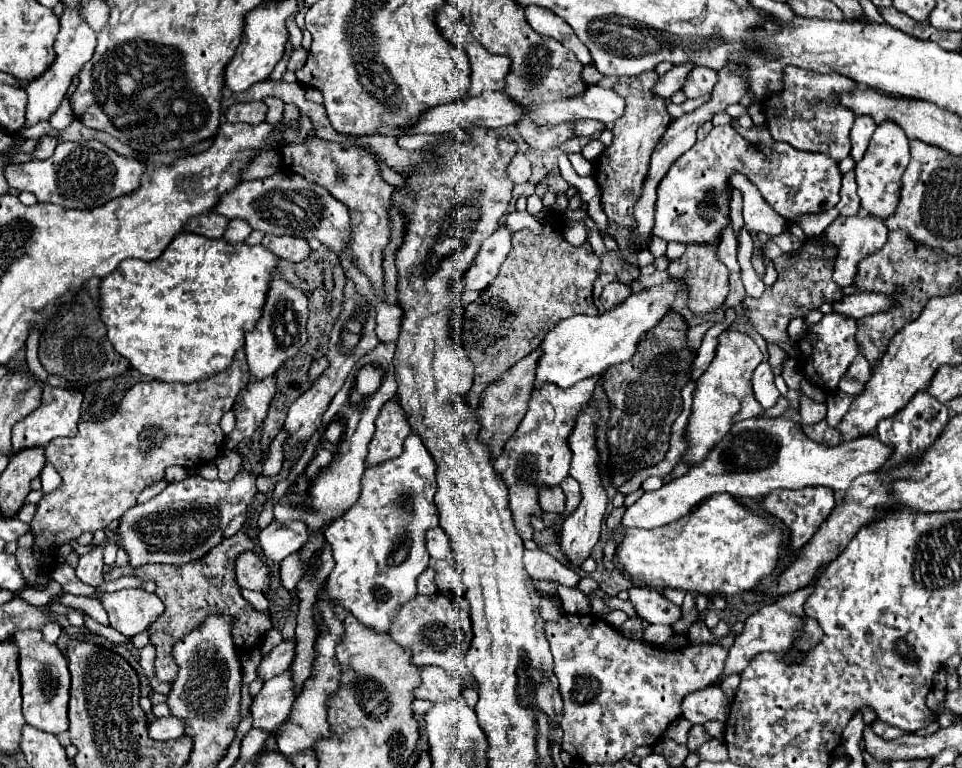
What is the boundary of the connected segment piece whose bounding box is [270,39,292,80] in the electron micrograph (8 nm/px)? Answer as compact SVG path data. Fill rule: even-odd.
M288 39L286 43L286 51L283 59L276 65L274 70L272 71L270 78L273 80L279 80L282 78L283 73L286 71L286 66L288 63L288 59L290 57L290 53L292 52L292 46L290 43L290 39Z

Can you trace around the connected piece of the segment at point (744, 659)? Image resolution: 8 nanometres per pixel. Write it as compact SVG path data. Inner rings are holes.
M813 585L809 587L803 587L795 593L789 593L785 597L779 597L775 603L771 605L765 605L761 607L757 613L753 613L747 621L745 621L745 629L741 635L735 637L735 643L733 643L733 649L729 649L729 655L727 655L727 661L725 661L725 669L721 673L721 677L715 681L715 685L719 685L725 677L733 675L733 673L741 673L749 661L753 659L753 655L757 653L763 653L763 651L787 651L787 649L793 649L793 639L799 637L803 631L803 603L807 601L807 597L811 595L813 591Z

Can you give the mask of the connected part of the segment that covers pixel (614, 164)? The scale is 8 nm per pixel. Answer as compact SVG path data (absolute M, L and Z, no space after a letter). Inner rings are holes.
M647 71L633 77L619 77L613 85L613 91L625 99L625 113L613 125L613 143L603 149L597 157L595 181L601 189L601 209L609 219L609 235L617 241L619 249L629 249L629 231L633 227L633 205L639 199L641 185L645 181L645 173L649 169L649 159L657 141L663 137L669 125L669 113L665 109L665 101L651 93L651 87L657 83L657 73Z

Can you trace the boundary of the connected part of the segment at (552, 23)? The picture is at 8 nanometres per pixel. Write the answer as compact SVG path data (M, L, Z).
M529 5L525 7L525 17L529 21L529 25L539 33L539 35L547 35L557 39L559 43L563 43L569 51L575 53L575 57L581 63L591 63L591 53L589 49L581 43L581 39L573 33L573 29L561 19L557 17L553 11Z

